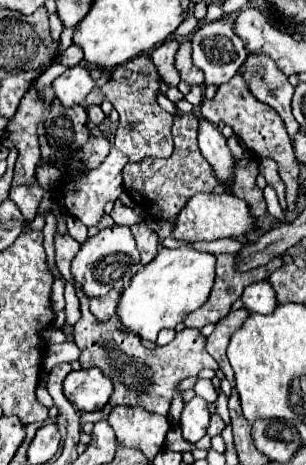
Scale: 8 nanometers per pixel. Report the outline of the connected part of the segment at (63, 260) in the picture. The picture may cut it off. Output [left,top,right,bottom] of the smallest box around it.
[54,233,80,281]

